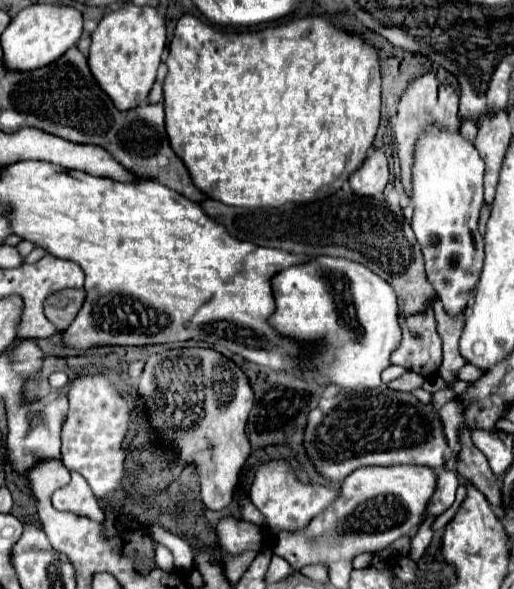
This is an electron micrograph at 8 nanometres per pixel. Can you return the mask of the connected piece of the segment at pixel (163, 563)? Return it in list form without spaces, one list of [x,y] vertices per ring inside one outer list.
[[[160,546],[160,548],[156,550],[156,562],[158,562],[158,566],[160,566],[162,570],[172,570],[172,568],[176,568],[176,566],[174,566],[174,560],[172,560],[172,552],[170,552],[166,546]]]

